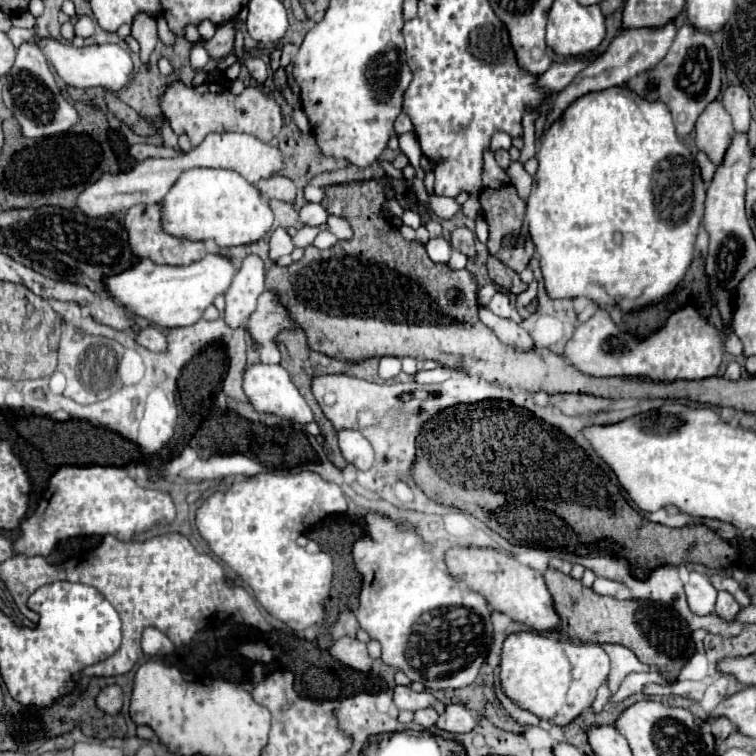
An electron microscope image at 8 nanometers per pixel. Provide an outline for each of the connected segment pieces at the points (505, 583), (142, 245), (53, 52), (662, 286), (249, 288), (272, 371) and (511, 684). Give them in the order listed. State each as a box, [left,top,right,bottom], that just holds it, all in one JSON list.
[[444,546,558,632],[124,204,206,266],[8,27,132,90],[526,86,706,312],[224,256,264,326],[244,366,314,424],[500,632,608,726]]

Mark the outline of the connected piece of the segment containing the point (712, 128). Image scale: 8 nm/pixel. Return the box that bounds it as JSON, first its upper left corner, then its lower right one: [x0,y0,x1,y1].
[696,100,734,166]

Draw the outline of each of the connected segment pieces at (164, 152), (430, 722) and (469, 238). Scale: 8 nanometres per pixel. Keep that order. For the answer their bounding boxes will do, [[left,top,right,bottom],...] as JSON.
[[128,144,182,162],[414,708,438,728],[452,226,474,256]]

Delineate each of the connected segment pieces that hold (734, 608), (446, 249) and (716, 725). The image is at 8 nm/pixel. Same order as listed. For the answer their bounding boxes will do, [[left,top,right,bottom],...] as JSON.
[[716,592,740,620],[426,238,450,262],[710,718,734,738]]

